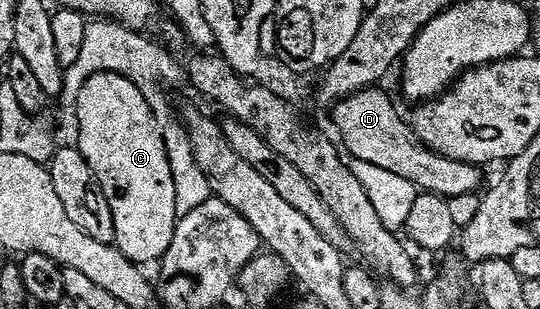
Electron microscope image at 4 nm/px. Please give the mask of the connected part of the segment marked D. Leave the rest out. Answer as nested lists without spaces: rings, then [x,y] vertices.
[[[377,87],[363,88],[361,92],[353,92],[347,100],[333,105],[334,124],[342,135],[345,151],[349,155],[351,152],[354,160],[372,162],[372,166],[380,166],[380,170],[392,170],[392,174],[399,178],[408,178],[408,182],[417,184],[423,193],[445,198],[477,193],[482,184],[483,169],[477,164],[453,160],[427,148],[414,133],[407,117],[405,120],[400,116],[397,106],[378,91]]]

